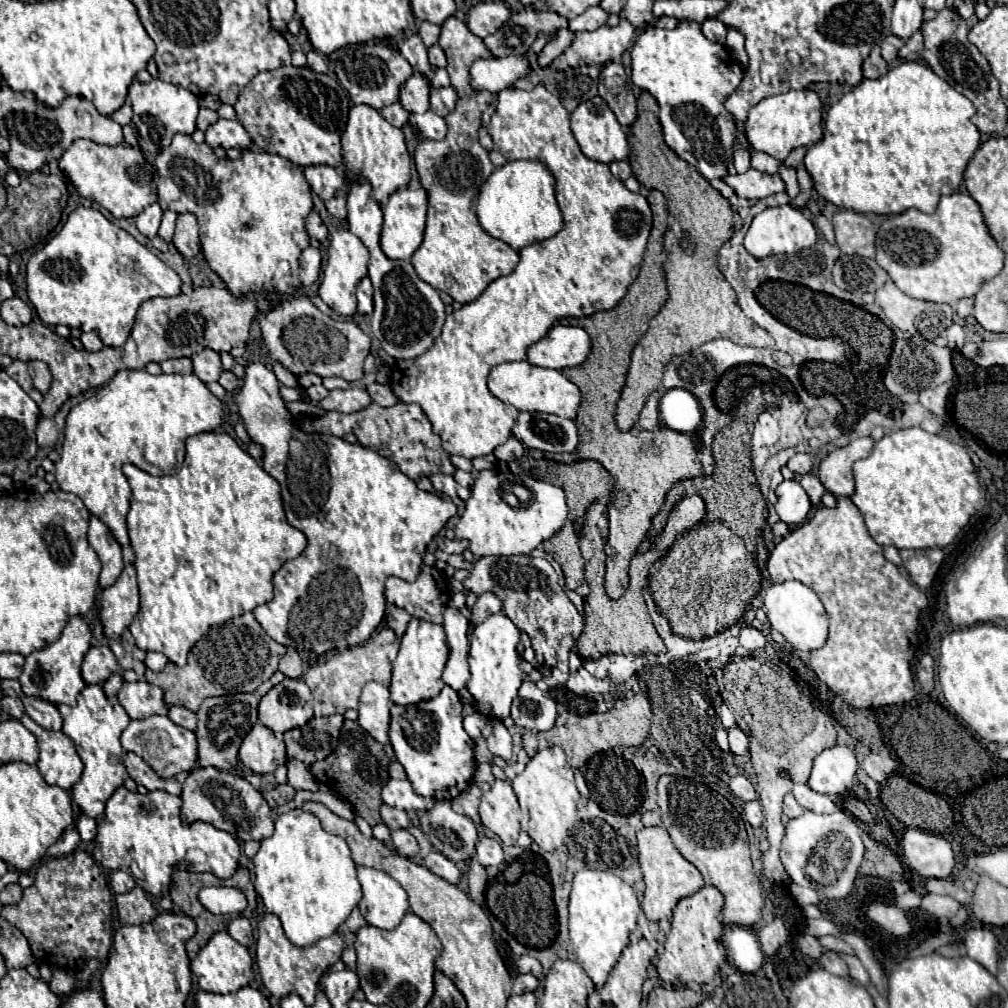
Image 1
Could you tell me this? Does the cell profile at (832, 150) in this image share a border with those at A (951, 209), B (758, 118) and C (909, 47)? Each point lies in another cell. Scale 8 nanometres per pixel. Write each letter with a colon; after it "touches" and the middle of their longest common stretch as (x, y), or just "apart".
A: touches (919, 209)
B: touches (822, 131)
C: touches (910, 60)

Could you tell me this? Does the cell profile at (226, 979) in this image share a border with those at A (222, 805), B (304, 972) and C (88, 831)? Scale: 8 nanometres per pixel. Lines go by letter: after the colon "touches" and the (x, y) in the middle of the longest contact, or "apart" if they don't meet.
A: apart
B: touches (253, 962)
C: apart

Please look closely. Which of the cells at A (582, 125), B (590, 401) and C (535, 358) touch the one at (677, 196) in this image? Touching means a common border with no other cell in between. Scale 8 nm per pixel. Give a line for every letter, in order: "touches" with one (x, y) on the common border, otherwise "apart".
A: touches (628, 144)
B: touches (653, 316)
C: apart

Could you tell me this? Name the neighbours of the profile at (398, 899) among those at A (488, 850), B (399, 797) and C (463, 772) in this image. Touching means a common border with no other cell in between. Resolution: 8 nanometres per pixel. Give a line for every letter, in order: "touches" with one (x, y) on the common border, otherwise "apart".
A: apart
B: apart
C: apart

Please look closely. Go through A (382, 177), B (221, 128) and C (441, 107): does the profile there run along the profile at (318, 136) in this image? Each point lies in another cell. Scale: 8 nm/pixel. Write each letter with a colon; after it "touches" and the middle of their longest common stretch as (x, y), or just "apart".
A: touches (341, 136)
B: touches (245, 131)
C: apart

